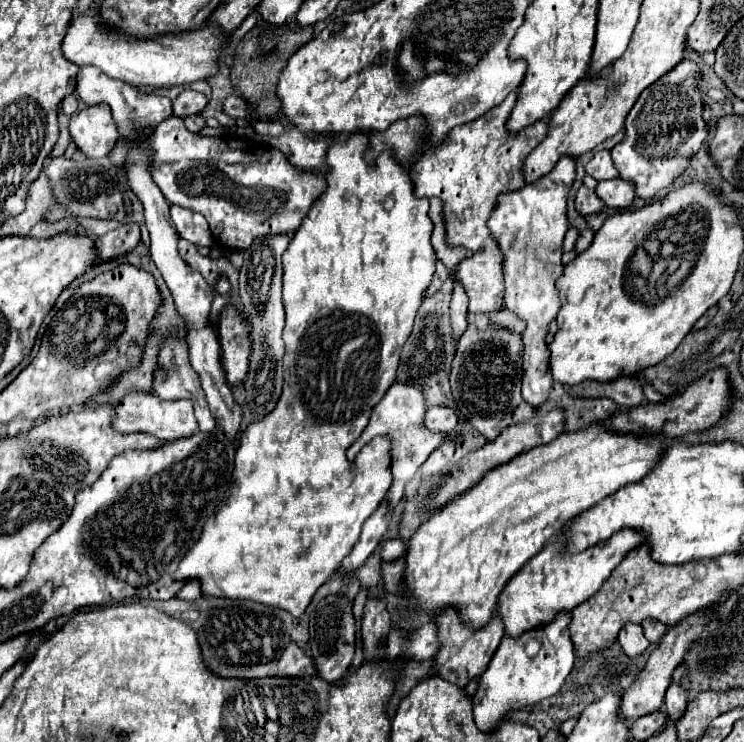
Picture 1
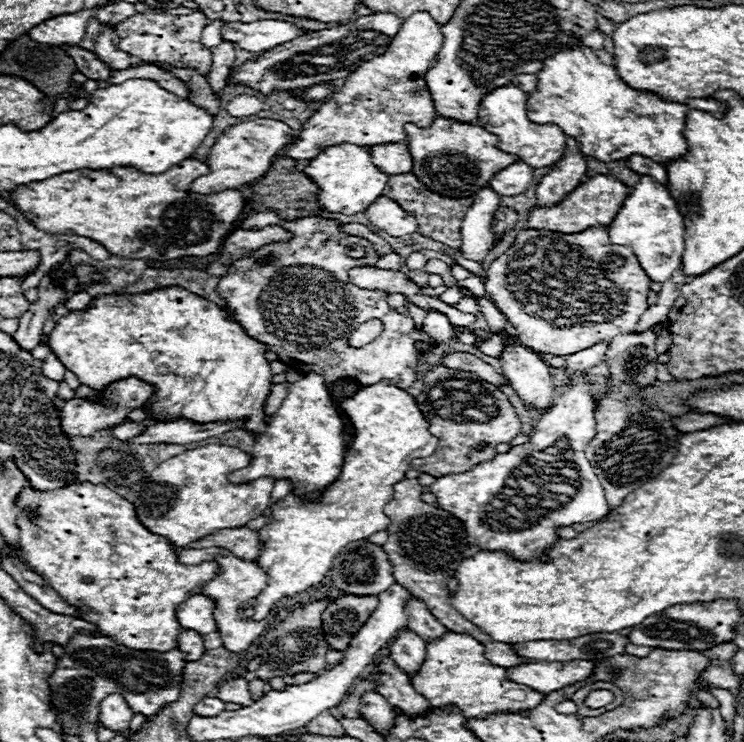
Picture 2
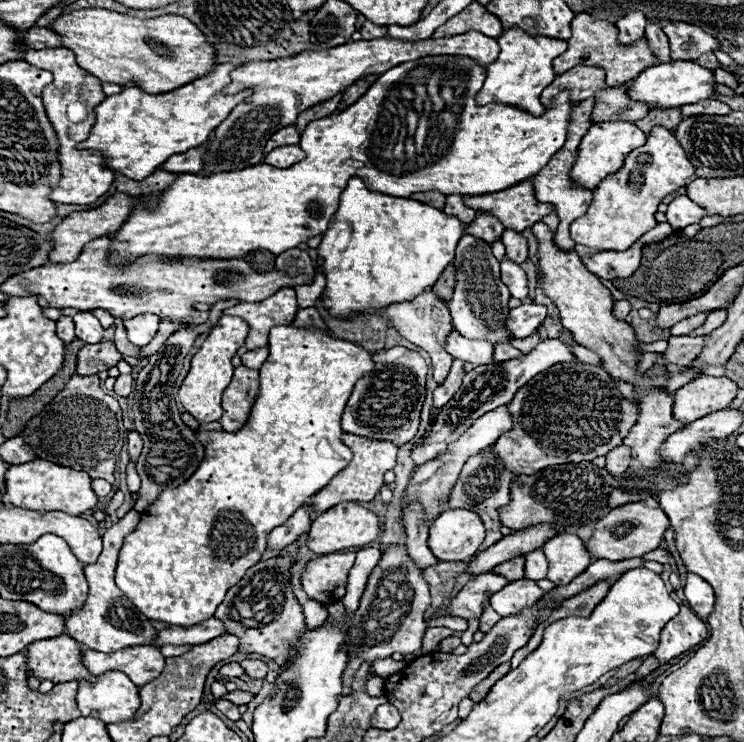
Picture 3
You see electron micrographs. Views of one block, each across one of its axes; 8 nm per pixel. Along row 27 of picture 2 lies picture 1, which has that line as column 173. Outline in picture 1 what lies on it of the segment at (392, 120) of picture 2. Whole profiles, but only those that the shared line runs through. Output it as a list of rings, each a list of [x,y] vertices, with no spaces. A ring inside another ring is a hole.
[[[130,392],[124,396],[124,400],[116,406],[114,426],[120,432],[146,432],[146,434],[152,434],[164,442],[188,438],[198,432],[198,424],[196,424],[190,400],[166,402],[166,400],[160,400],[158,396],[144,394],[144,392]]]

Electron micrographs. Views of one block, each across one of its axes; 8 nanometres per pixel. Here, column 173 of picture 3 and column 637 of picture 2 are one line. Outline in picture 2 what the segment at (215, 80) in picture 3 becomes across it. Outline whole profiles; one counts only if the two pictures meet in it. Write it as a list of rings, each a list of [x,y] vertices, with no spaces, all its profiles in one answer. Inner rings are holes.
[[[570,46],[564,52],[556,52],[554,56],[544,60],[542,72],[538,76],[538,90],[528,94],[528,118],[538,124],[554,124],[562,128],[562,132],[574,140],[578,140],[580,152],[584,156],[592,156],[600,162],[626,160],[626,156],[650,156],[650,160],[658,160],[658,164],[674,162],[676,158],[686,156],[688,142],[684,138],[684,124],[690,110],[704,110],[712,116],[724,116],[728,112],[726,104],[718,100],[688,100],[686,104],[666,102],[652,92],[634,90],[624,84],[612,64],[604,64],[592,50],[582,50],[580,46]]]

